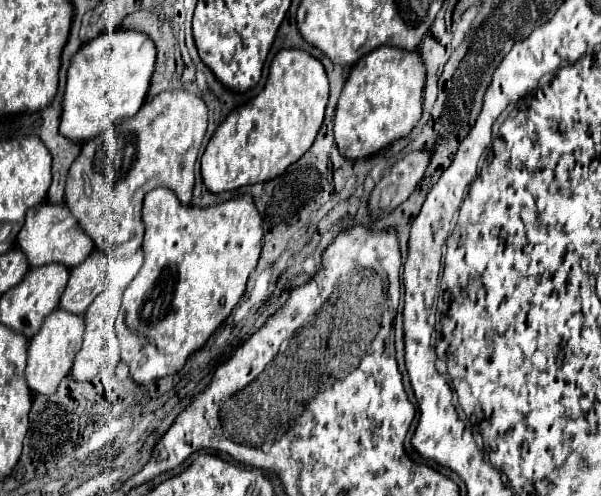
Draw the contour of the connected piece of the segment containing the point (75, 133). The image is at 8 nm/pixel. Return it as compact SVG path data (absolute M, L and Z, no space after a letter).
M110 31L84 43L72 57L62 101L60 133L76 143L102 135L106 129L130 119L144 105L154 71L156 47L140 31Z

